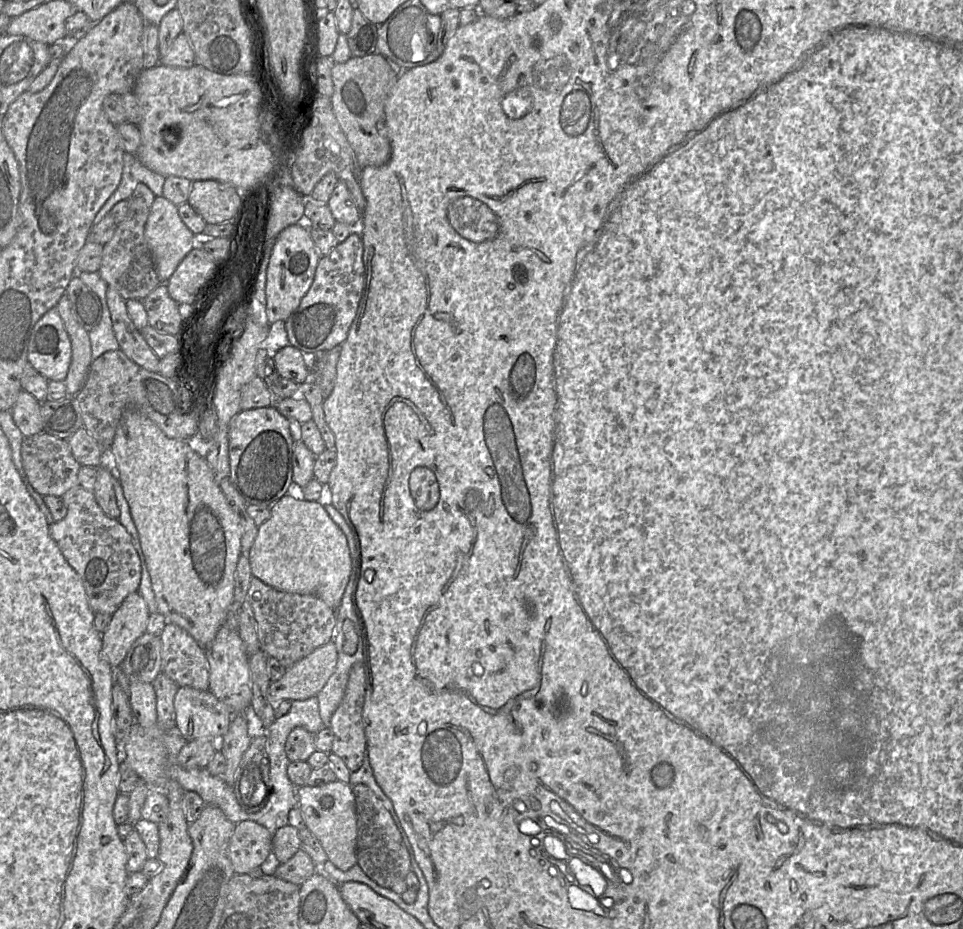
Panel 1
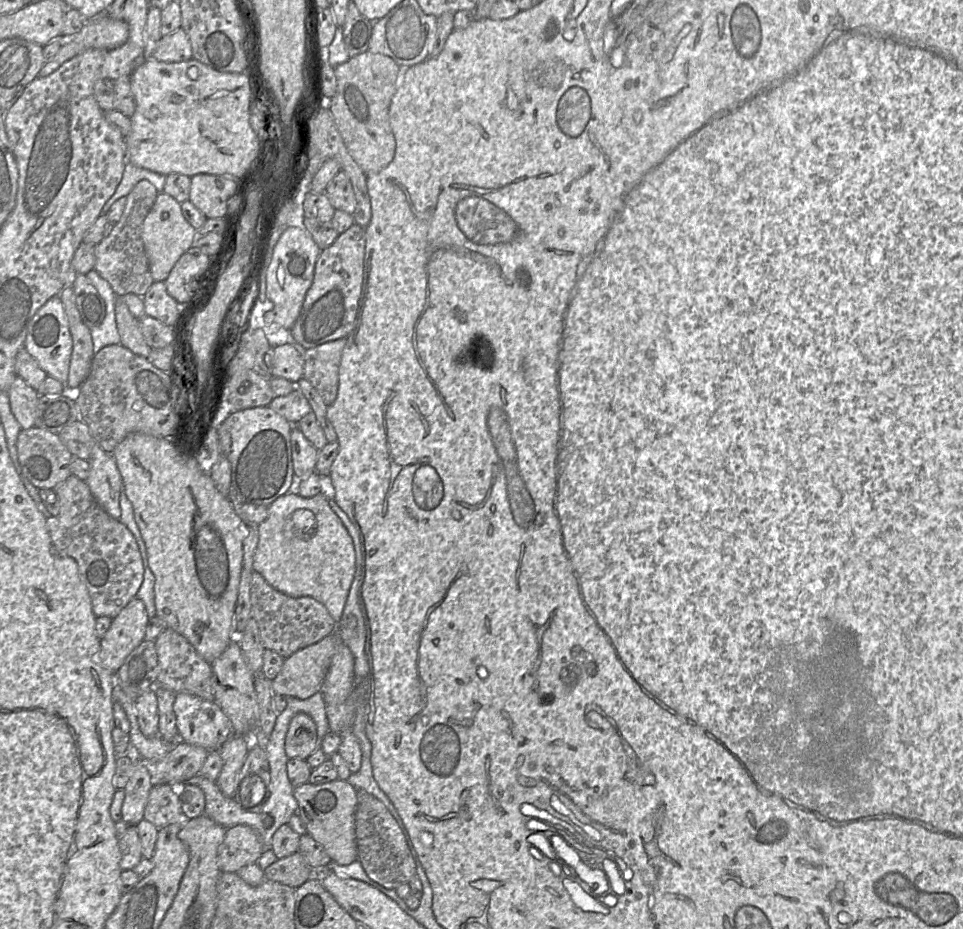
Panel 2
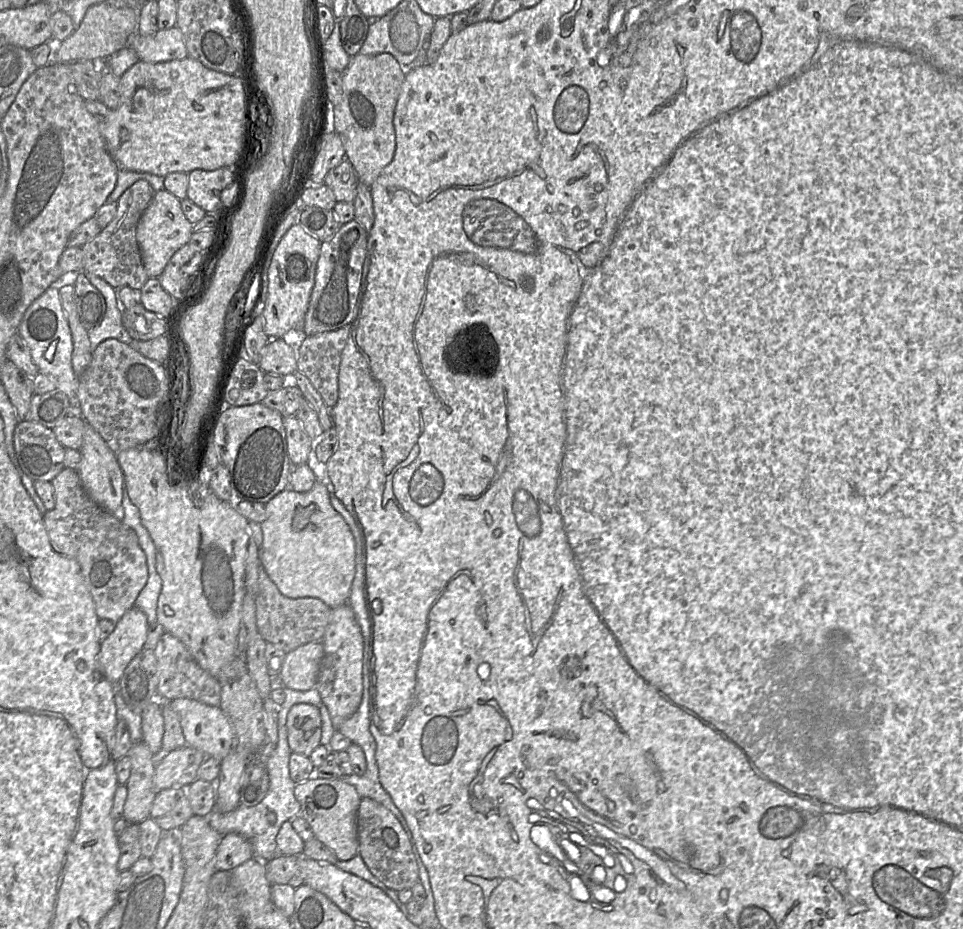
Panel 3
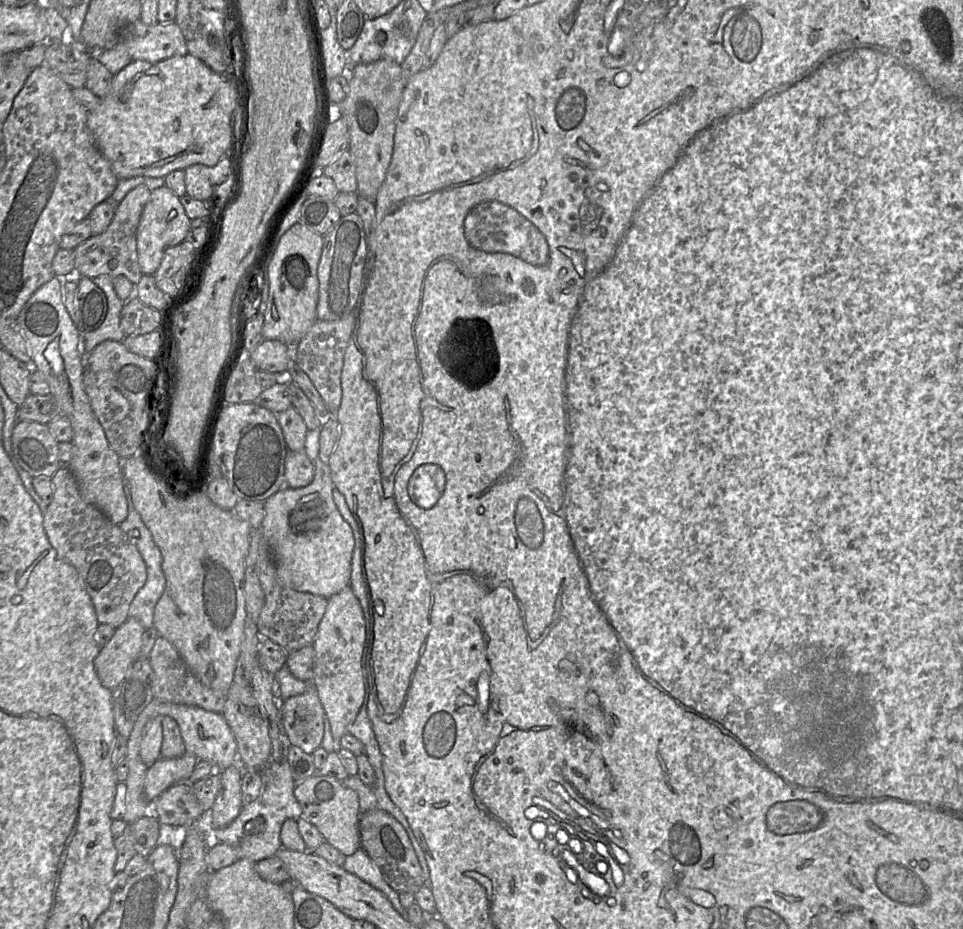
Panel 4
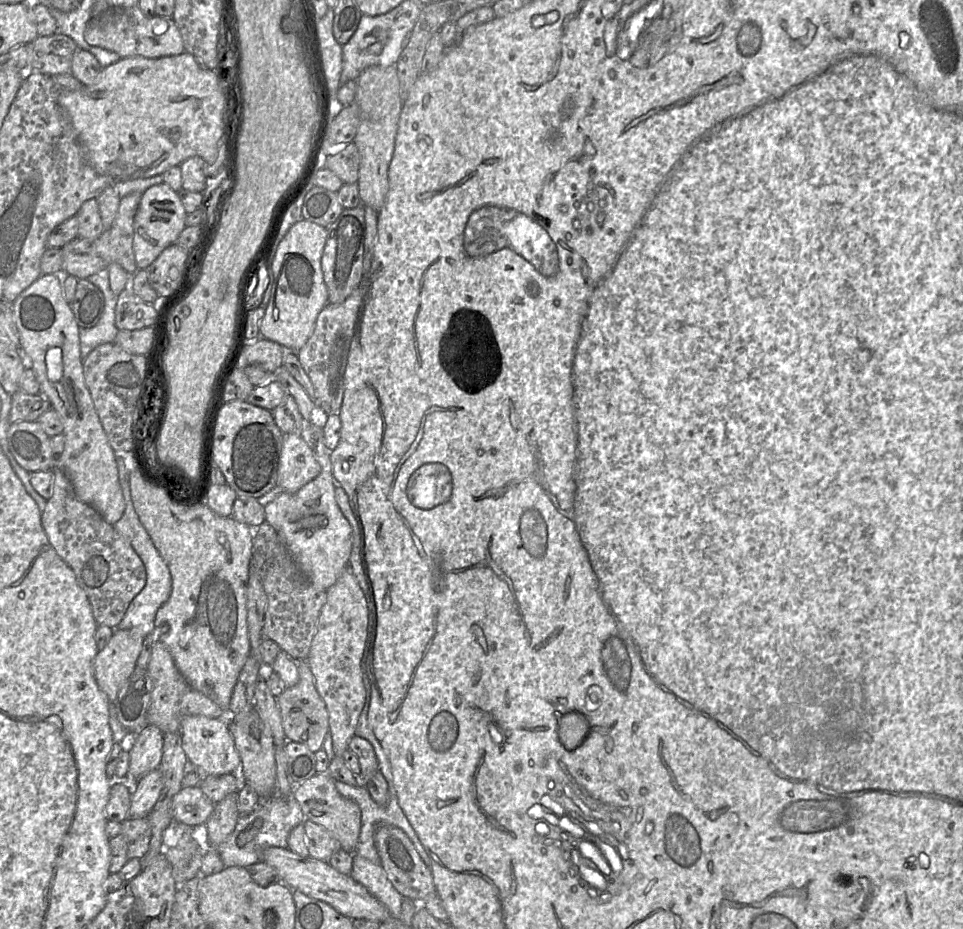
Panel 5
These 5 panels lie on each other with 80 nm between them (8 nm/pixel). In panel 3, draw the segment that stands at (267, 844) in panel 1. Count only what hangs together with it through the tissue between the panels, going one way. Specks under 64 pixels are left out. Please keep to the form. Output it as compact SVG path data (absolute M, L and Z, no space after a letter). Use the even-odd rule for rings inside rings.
M236 833L222 836L217 847L215 868L217 871L231 871L254 857L251 844Z

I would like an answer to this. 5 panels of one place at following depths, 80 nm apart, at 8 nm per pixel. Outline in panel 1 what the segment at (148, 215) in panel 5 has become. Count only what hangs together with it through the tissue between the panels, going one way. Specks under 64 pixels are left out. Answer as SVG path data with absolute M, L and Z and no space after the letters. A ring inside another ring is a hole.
M164 196L154 199L146 222L144 236L152 253L160 284L168 282L180 262L199 243L199 238L191 232L180 218L178 206Z

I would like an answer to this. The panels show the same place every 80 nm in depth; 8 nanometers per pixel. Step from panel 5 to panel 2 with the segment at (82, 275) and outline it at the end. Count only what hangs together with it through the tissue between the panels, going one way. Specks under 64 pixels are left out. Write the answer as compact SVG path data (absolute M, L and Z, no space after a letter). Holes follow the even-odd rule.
M148 180L139 181L126 196L126 206L120 220L108 236L95 245L94 270L110 284L117 296L133 293L143 297L154 282L141 233L143 222L157 195L158 191Z

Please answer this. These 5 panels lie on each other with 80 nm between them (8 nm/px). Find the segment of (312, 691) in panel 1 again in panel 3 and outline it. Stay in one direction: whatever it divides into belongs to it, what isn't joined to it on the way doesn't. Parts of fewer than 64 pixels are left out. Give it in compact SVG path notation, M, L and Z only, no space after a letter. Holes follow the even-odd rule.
M322 639L303 644L286 653L278 674L281 684L302 692L316 688L323 655Z

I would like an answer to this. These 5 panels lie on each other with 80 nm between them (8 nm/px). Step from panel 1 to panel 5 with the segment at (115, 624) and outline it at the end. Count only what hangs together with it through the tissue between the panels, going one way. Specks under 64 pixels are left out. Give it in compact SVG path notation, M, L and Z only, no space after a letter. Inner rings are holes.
M114 628L108 644L98 651L93 674L98 687L115 703L118 693L137 666L144 636L138 628Z

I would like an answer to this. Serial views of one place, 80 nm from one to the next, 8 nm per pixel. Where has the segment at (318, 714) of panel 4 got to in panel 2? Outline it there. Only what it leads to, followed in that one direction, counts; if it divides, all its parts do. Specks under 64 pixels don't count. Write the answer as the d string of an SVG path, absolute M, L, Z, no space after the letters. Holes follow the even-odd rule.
M296 714L290 721L285 739L285 752L290 758L307 760L319 747L317 727L310 716Z

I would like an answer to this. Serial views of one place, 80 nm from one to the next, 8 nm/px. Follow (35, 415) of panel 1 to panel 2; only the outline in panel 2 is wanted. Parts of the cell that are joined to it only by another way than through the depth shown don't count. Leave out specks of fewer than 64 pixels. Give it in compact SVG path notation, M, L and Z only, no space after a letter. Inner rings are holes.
M19 376L8 390L11 411L21 429L34 427L38 393Z

